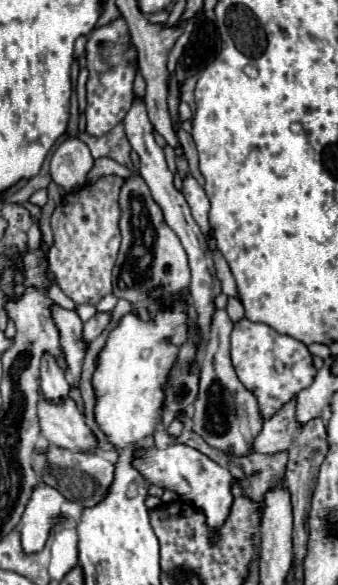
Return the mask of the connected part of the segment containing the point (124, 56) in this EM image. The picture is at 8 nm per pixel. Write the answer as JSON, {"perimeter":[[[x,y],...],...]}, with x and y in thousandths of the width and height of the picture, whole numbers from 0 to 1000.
{"perimeter":[[[361,29],[272,50],[254,70],[254,118],[260,118],[254,224],[266,231],[296,234],[367,203],[367,197],[379,193],[396,173],[391,142],[408,121],[408,97],[402,97],[402,80],[379,63],[379,43],[367,43]]]}

